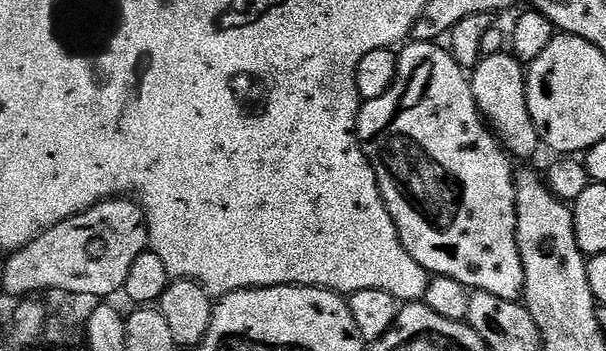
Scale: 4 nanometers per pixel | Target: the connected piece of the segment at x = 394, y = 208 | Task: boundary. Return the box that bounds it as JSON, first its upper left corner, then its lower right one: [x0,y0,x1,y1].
[358,40,526,302]

